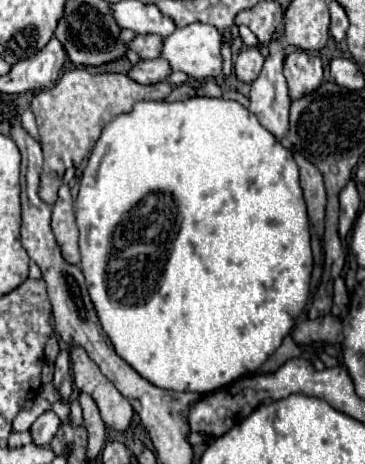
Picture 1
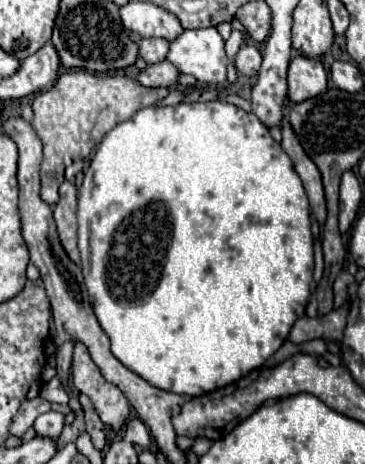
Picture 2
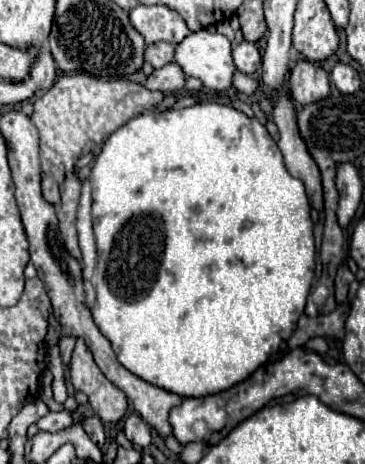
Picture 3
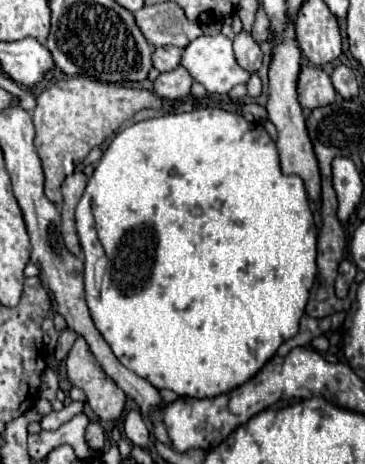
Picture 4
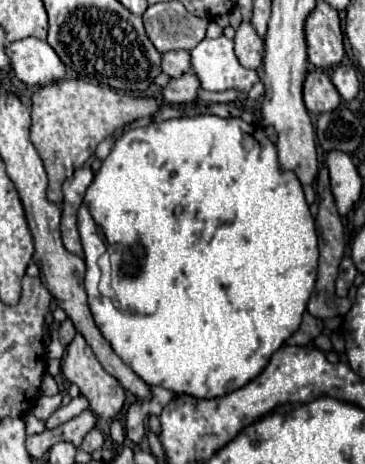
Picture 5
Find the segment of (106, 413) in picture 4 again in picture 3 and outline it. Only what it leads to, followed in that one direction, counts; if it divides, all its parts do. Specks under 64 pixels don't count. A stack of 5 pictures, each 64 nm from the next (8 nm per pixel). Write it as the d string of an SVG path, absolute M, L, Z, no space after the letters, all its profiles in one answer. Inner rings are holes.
M82 338L76 340L76 348L72 354L70 380L76 390L88 396L94 414L100 416L102 422L116 424L118 420L124 418L126 408L128 408L126 394L120 388L116 388L112 382L106 380L106 376L96 366Z

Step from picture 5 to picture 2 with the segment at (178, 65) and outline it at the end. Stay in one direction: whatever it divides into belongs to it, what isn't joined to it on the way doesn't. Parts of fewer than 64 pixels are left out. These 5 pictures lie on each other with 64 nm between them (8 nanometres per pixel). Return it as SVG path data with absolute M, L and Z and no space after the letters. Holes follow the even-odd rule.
M142 38L138 42L138 50L140 50L140 56L152 64L152 62L160 62L166 58L166 52L168 52L168 40L160 40L160 38Z

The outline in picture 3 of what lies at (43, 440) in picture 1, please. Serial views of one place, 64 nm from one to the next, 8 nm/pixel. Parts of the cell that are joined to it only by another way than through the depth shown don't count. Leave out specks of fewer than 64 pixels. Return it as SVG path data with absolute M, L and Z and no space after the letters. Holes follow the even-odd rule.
M62 410L62 412L48 412L46 416L42 416L36 426L44 432L60 432L64 428L68 428L72 424L72 416L68 410Z

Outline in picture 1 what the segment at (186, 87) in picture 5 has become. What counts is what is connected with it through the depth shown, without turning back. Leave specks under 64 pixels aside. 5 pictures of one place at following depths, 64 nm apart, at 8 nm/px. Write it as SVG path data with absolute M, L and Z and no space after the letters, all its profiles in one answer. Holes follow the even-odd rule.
M152 58L152 60L138 60L130 66L128 76L136 80L138 84L156 84L168 78L170 64L164 58Z

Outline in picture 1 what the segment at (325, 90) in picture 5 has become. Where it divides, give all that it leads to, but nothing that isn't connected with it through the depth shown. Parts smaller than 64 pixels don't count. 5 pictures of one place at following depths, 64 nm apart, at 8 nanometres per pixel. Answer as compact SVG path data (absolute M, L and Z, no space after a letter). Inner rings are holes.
M294 50L284 58L284 76L292 100L316 90L322 84L322 62L316 54Z

